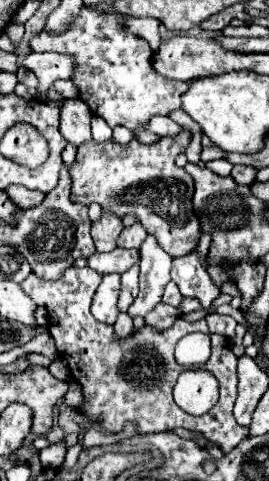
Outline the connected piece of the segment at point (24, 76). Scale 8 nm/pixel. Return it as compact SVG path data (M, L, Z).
M20 67L16 73L18 81L26 85L28 88L37 88L38 79L31 71Z

